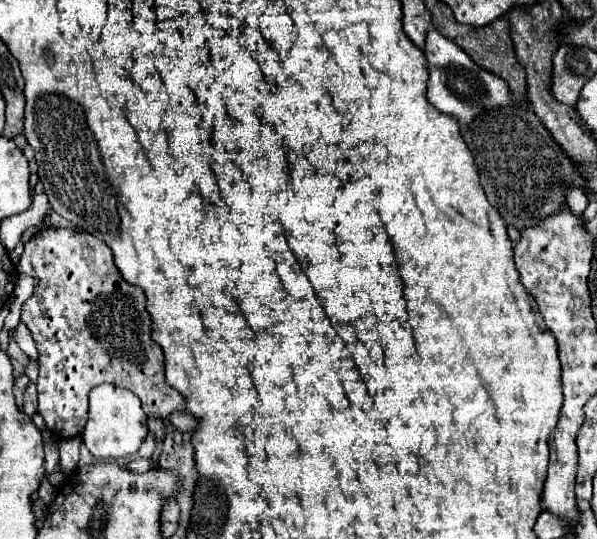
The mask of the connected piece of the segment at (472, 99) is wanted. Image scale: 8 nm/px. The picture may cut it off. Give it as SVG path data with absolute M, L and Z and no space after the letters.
M437 30L427 32L425 42L425 56L429 62L429 84L427 84L427 100L441 112L455 116L459 124L473 122L481 112L497 106L515 106L517 102L509 96L509 88L505 88L505 80L477 68L457 44L445 40Z

